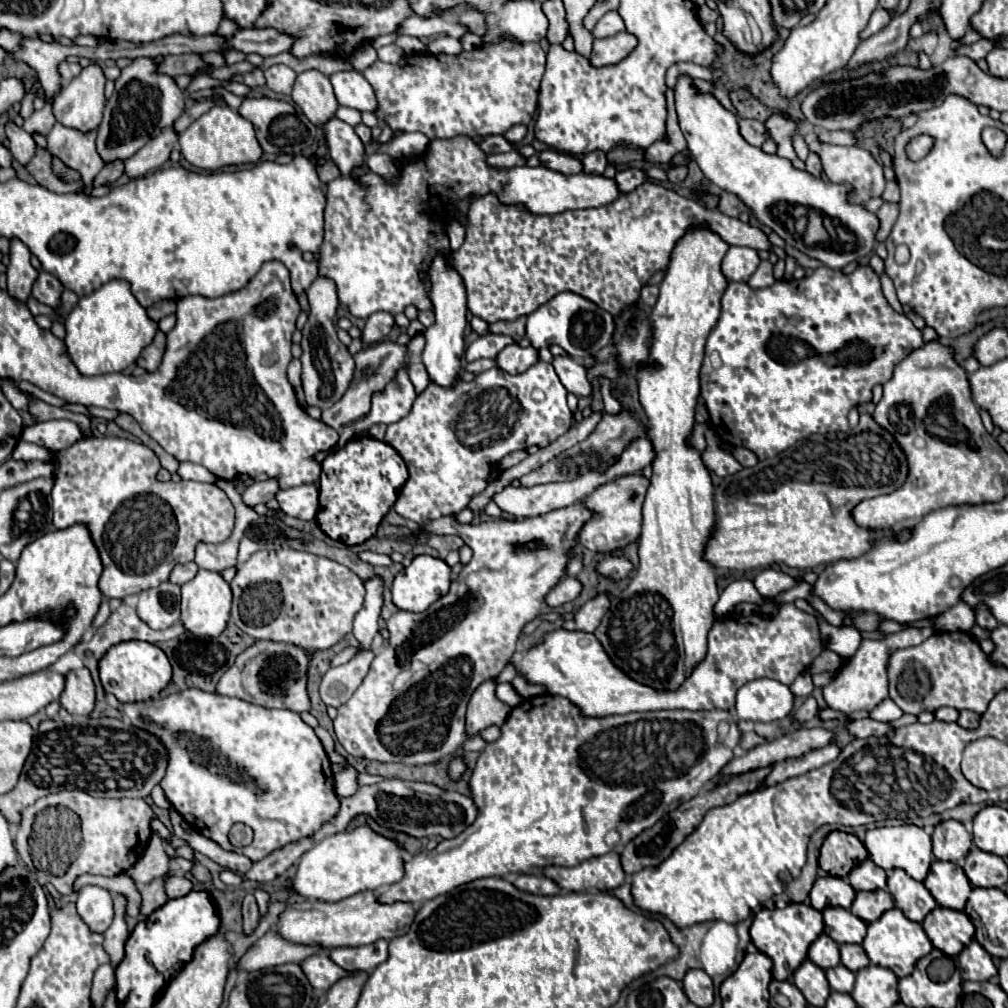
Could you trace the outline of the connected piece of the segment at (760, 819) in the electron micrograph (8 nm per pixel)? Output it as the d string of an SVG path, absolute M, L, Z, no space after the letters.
M819 767L819 769L809 771L809 773L805 773L805 775L791 777L791 779L787 779L787 781L783 781L783 783L777 783L777 785L763 787L763 789L757 789L757 791L753 791L753 793L741 795L741 797L737 797L737 799L735 799L733 803L729 803L729 805L709 809L709 813L705 815L703 823L701 823L701 825L699 825L699 827L697 827L697 829L695 829L695 831L693 831L693 833L685 839L685 843L683 843L683 845L679 845L679 847L673 851L673 855L671 855L667 861L663 861L659 867L653 867L653 869L643 869L643 871L633 873L633 889L631 889L631 893L633 893L635 905L637 905L637 907L641 907L641 909L645 909L645 911L651 911L651 913L661 913L661 915L669 917L669 919L671 919L677 927L689 927L689 925L695 925L695 923L705 923L705 921L713 921L713 919L723 919L723 921L729 921L729 923L738 923L743 921L743 919L747 919L747 911L752 913L755 908L753 905L759 906L763 902L767 901L767 899L771 899L773 895L783 893L785 885L787 885L789 881L793 881L793 879L797 879L797 877L801 875L801 869L803 869L803 865L805 865L805 855L807 855L807 841L809 841L811 833L815 833L821 825L845 825L845 827L859 827L859 825L867 825L867 823L875 821L875 817L873 817L873 815L867 815L867 813L861 813L861 811L849 811L847 807L843 807L843 805L835 799L835 795L833 795L831 791L823 789L823 787L831 787L831 783L829 783L829 785L825 785L823 781L825 781L825 779L823 779L823 767Z

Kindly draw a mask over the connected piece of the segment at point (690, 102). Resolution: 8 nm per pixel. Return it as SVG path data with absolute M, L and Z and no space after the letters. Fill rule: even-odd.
M679 75L675 85L675 107L679 117L679 127L687 139L687 149L697 161L709 183L721 187L723 191L735 193L759 219L759 223L771 227L789 245L807 253L813 259L823 261L831 269L843 269L851 261L859 261L875 247L875 231L879 221L873 213L865 211L863 205L849 205L845 195L849 185L825 183L823 179L809 177L807 171L797 171L791 161L777 155L767 155L761 149L749 145L739 135L737 117L725 109L713 93L701 93L695 87L693 77ZM813 209L823 217L823 227L827 233L827 243L807 245L805 237L795 231L795 219L801 211Z

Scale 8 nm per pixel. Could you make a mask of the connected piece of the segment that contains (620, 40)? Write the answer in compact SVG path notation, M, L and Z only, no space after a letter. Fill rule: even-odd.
M621 31L611 37L605 37L605 39L595 39L589 61L597 67L613 65L613 63L621 61L623 57L627 57L635 47L637 47L637 37L627 31Z

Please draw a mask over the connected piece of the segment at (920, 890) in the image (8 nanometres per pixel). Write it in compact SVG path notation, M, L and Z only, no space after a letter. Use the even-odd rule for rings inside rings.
M903 869L891 871L887 879L887 887L895 899L895 907L901 909L905 917L915 923L921 923L937 907L937 901L925 889L925 885L909 877Z

